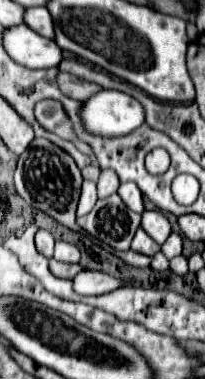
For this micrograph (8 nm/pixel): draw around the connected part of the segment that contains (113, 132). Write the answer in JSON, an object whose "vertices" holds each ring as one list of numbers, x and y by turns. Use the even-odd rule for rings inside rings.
{"vertices":[[101,90,81,108,85,128,99,136,123,136,145,122,141,102,119,90]]}

